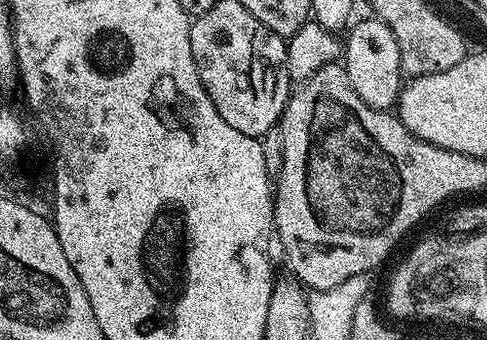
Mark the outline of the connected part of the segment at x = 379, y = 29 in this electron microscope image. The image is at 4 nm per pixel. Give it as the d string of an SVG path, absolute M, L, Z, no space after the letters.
M377 18L369 19L360 21L358 25L355 23L345 33L347 36L346 40L344 36L344 67L352 90L360 94L360 102L364 102L369 108L384 112L397 105L398 94L404 87L400 48L396 36L392 34L392 30L388 30L386 23Z

